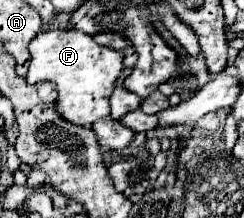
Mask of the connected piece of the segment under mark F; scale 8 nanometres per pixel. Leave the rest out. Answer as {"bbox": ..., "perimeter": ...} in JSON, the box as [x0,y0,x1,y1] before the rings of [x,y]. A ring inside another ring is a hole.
{"bbox":[28,28,122,126],"perimeter":[[[52,28],[40,32],[28,46],[30,50],[30,70],[28,84],[54,82],[58,86],[58,112],[72,124],[92,126],[96,120],[110,114],[110,94],[116,88],[118,78],[122,78],[122,52],[106,48],[94,42],[92,36],[78,30]]]}

